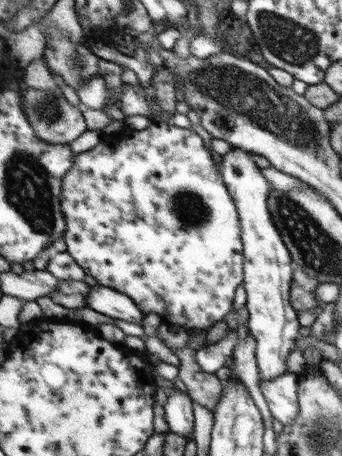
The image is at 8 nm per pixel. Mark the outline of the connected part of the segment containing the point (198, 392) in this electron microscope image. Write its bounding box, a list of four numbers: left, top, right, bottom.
[172,330,223,413]

